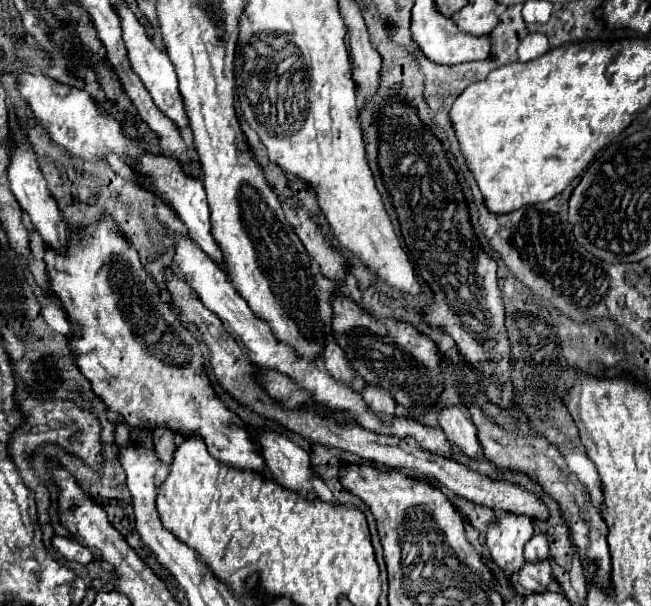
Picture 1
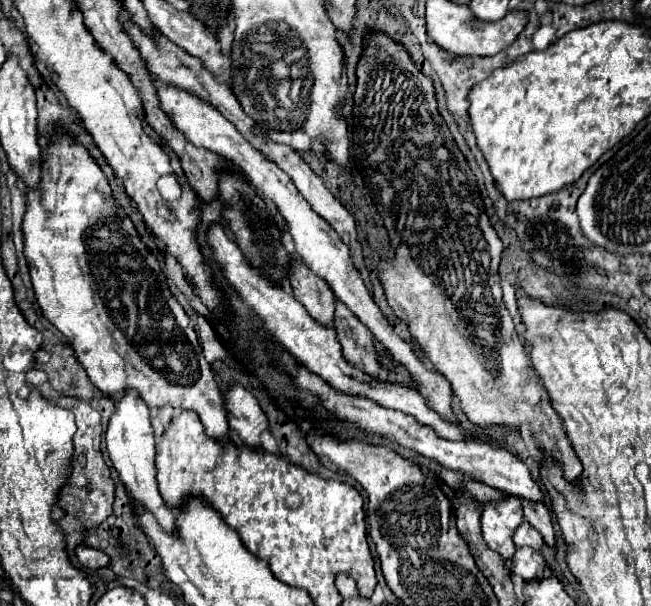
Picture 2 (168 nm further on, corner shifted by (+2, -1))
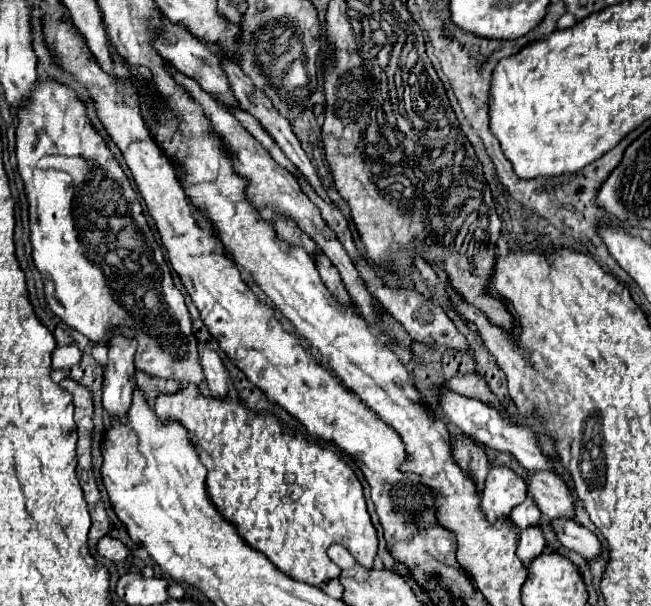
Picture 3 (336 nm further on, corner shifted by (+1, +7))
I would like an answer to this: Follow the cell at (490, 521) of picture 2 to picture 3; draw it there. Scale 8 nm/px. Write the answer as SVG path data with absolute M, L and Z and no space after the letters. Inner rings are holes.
M494 466L488 472L482 492L482 512L490 524L508 518L512 508L526 500L526 482L522 476L504 466Z

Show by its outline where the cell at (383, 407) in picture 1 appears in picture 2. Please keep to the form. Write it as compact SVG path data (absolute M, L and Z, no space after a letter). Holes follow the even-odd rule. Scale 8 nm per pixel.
M341 300L335 302L333 324L335 324L337 340L343 346L343 356L355 368L361 368L371 376L379 376L381 364L377 362L373 334L369 332L369 328L365 328L365 324L361 324L357 316L353 316L353 312L349 312L345 304L341 304Z

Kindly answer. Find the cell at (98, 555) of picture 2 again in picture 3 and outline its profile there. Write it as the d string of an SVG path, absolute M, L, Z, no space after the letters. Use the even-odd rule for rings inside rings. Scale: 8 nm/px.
M104 536L102 540L98 540L96 550L98 550L98 554L100 554L102 558L112 560L112 562L122 562L122 560L126 560L126 556L130 554L128 548L126 548L120 540L110 538L110 536Z

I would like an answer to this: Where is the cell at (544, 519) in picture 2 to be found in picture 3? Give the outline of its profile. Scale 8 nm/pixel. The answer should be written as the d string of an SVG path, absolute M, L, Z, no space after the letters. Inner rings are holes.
M558 518L558 520L550 520L550 526L556 532L560 544L578 552L582 558L592 560L600 552L598 538L590 530L586 530L584 526L576 524L574 520Z

